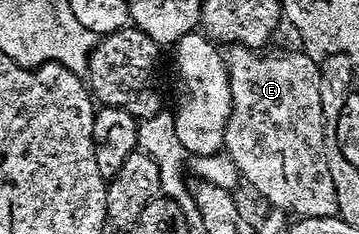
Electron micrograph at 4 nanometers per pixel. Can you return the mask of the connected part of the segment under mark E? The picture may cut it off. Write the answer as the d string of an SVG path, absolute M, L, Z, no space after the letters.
M231 45L225 50L224 60L226 71L230 80L230 90L232 91L232 107L226 120L226 130L222 136L224 142L225 156L232 159L238 168L238 176L243 182L246 181L267 201L270 205L275 205L278 209L283 209L286 213L295 213L295 218L304 217L332 217L338 212L336 203L336 187L332 187L332 177L328 175L328 163L324 159L324 147L326 146L325 131L323 129L323 117L320 101L320 77L319 62L312 60L309 55L301 51L295 53L266 53L248 49L244 45Z

